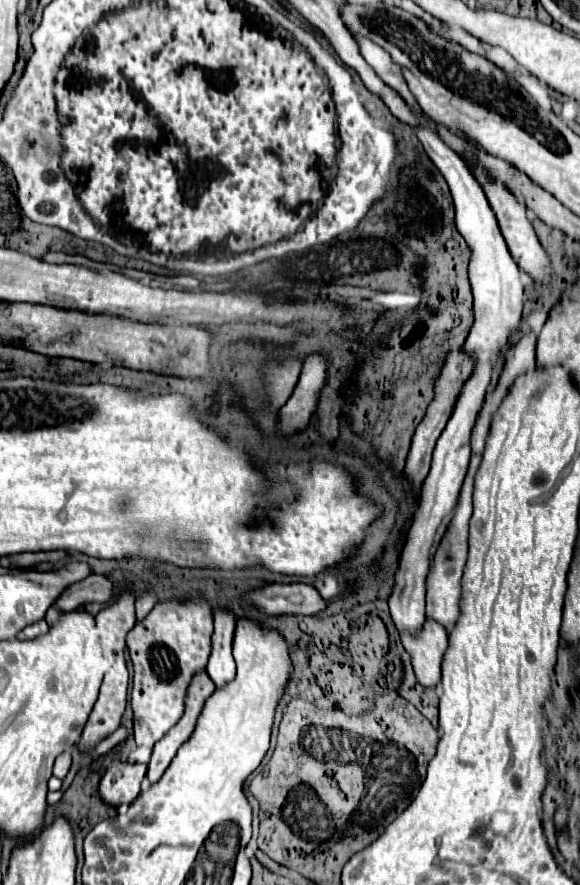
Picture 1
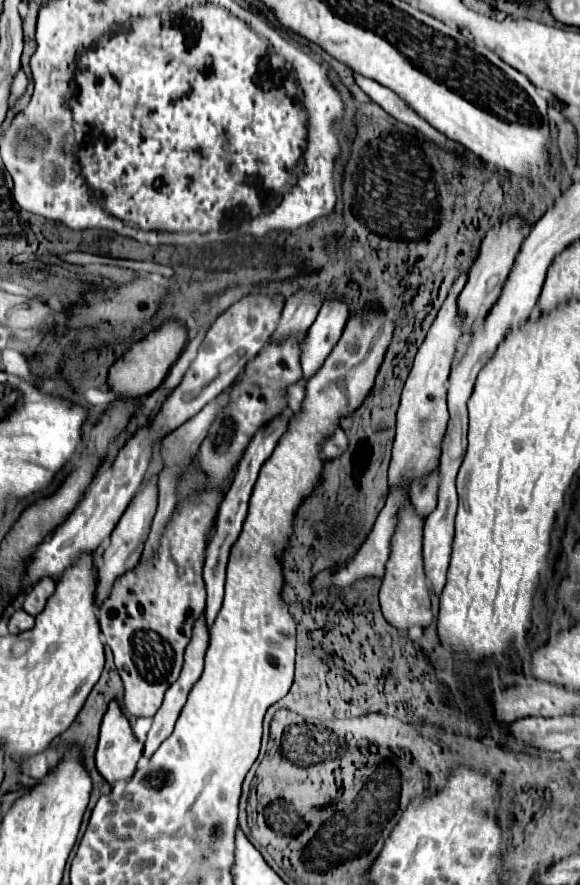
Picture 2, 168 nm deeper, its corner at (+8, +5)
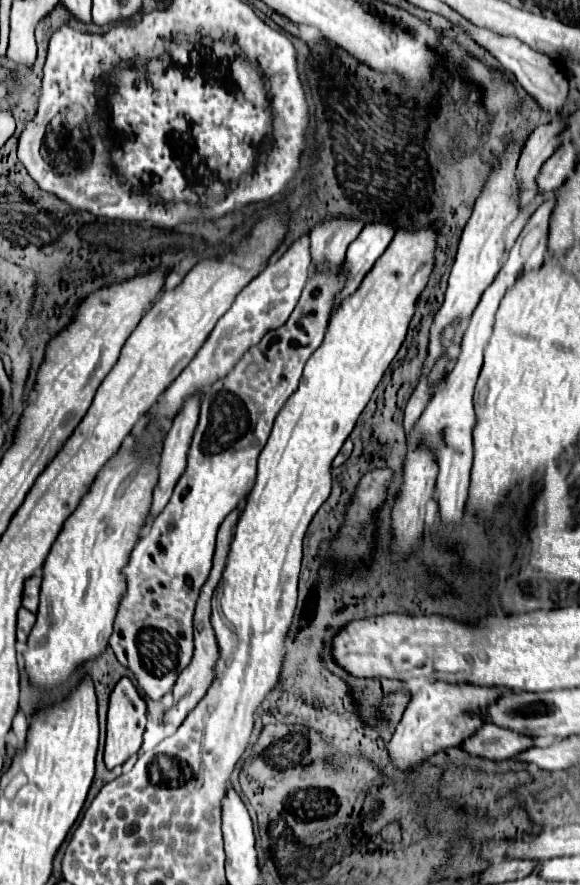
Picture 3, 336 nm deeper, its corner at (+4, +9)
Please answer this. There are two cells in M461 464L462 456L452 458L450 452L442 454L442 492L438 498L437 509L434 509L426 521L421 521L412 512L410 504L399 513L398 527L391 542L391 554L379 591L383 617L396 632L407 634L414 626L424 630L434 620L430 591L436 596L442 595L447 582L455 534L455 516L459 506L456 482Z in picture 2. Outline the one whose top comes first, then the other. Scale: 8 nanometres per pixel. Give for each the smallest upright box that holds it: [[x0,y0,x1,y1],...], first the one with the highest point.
[[423,452,462,596],[379,505,435,634]]

